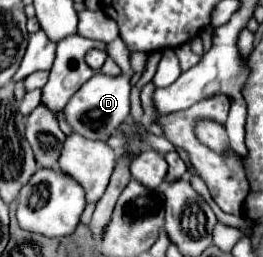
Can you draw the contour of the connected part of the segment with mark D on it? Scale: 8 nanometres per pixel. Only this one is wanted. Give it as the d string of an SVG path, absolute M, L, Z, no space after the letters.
M120 37L107 44L107 54L109 54L109 58L113 58L119 64L123 74L117 76L117 78L111 78L111 76L105 76L105 74L95 74L91 80L87 80L73 94L73 98L67 102L67 108L63 108L65 120L75 134L79 134L83 138L89 138L89 140L103 140L103 142L111 134L115 134L117 126L123 120L127 120L127 116L129 116L129 92L131 92L129 78L133 74L133 68L129 64L129 54L131 52Z

